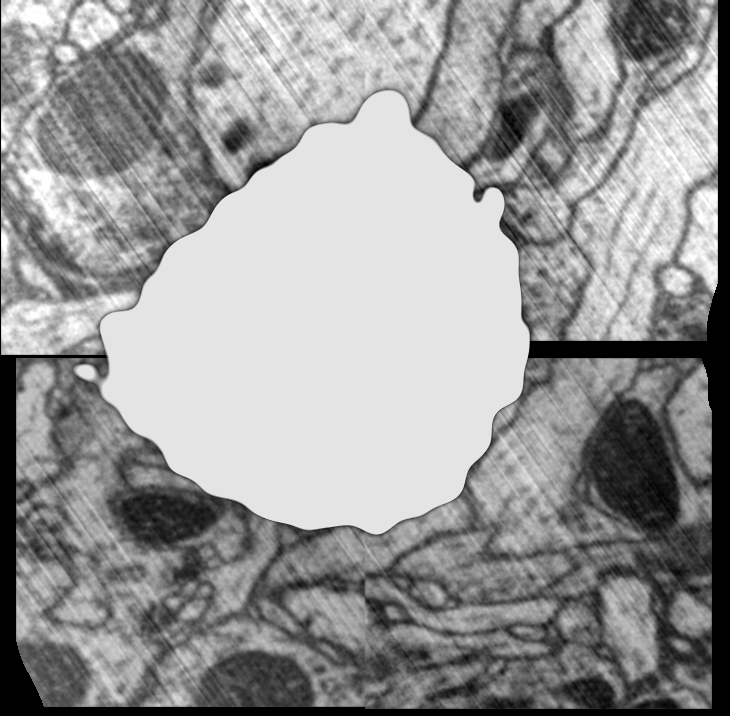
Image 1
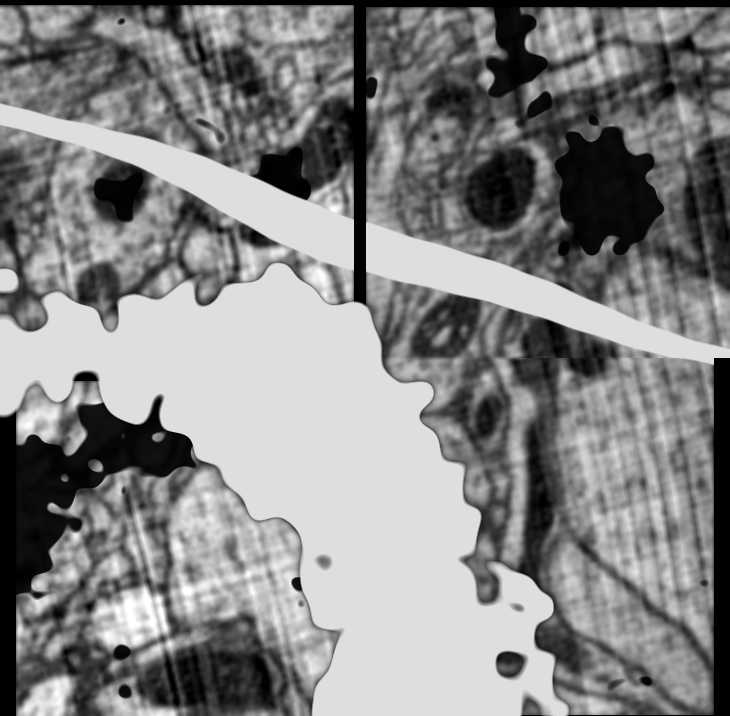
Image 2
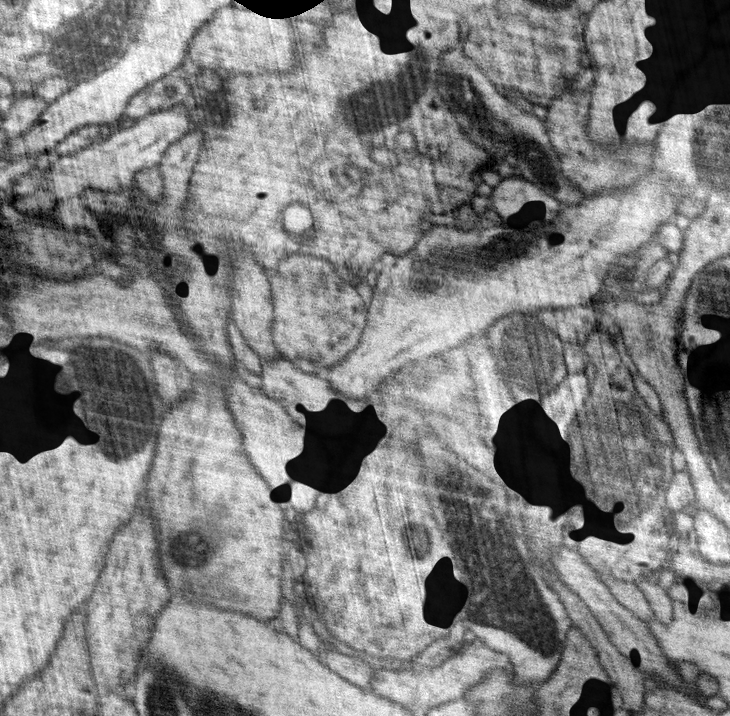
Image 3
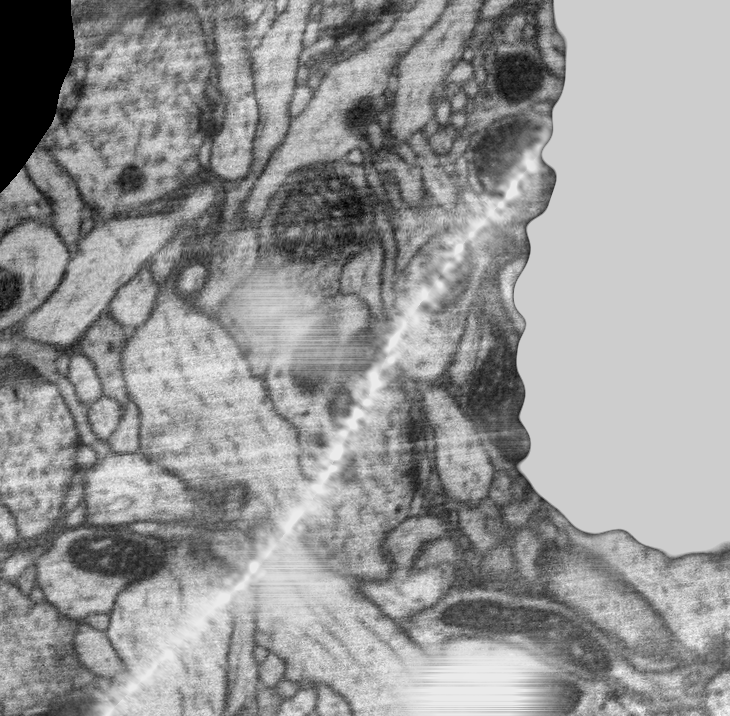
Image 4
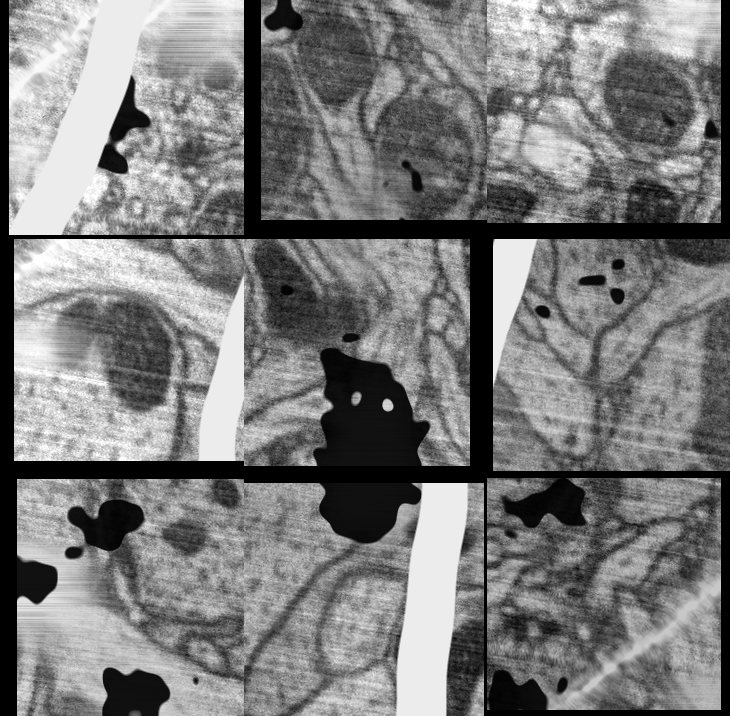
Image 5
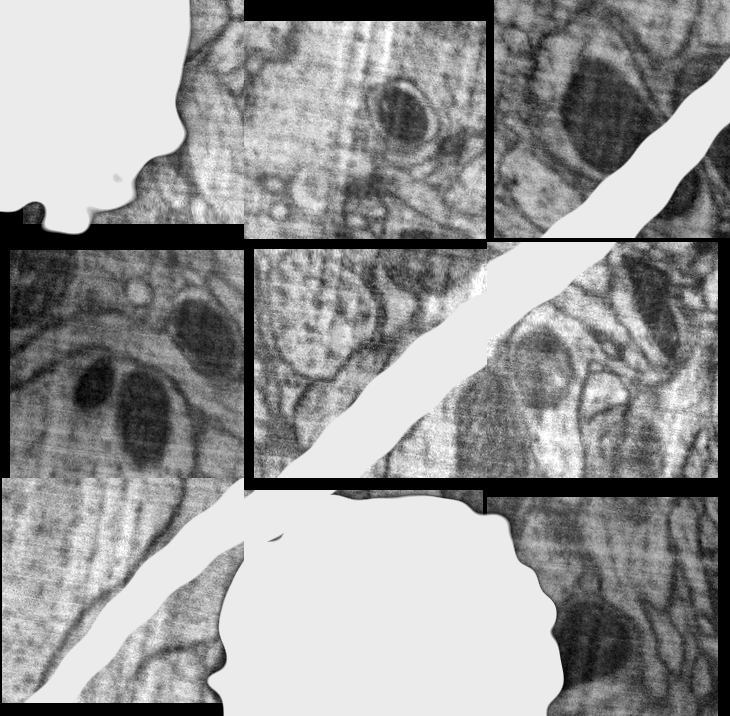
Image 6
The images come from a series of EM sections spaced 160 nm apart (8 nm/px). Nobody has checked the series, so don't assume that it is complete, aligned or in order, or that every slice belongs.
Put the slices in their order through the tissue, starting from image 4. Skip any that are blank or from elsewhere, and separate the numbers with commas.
4, 2, 1, 6, 5, 3

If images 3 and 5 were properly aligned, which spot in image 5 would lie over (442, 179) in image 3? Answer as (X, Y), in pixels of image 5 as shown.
(236, 139)

